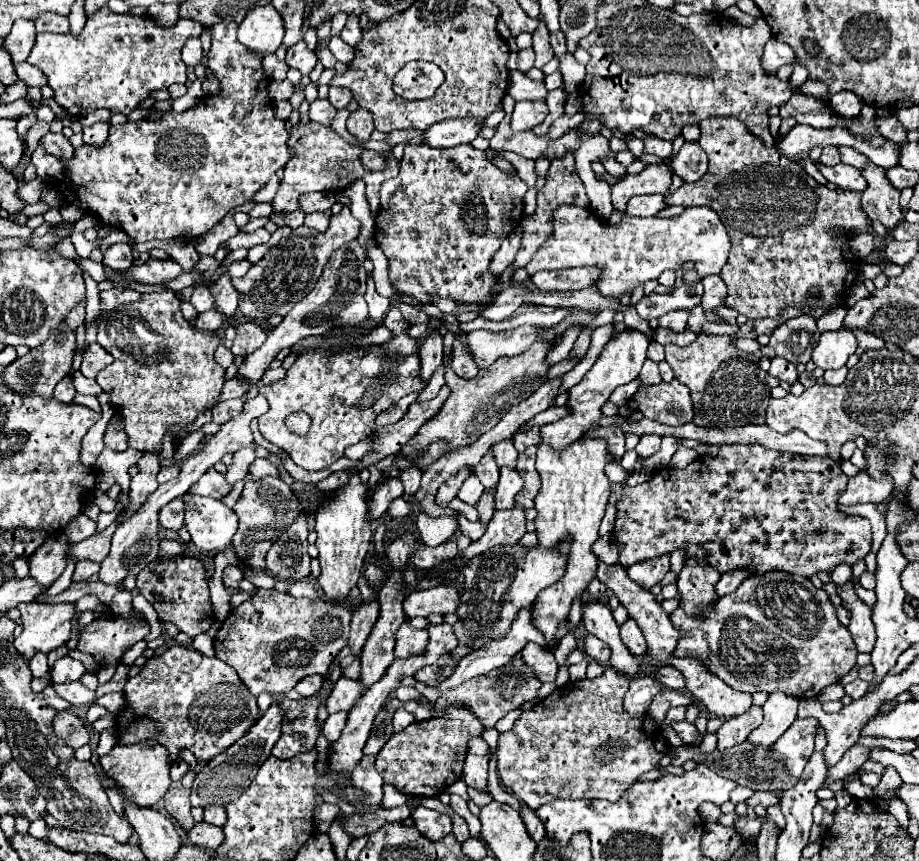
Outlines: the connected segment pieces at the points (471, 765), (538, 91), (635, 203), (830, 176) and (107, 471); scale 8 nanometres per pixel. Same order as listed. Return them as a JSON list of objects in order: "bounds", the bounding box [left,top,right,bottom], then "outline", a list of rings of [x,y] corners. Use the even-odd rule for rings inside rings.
[{"bounds":[463,756,489,790],"outline":[[[467,756],[463,768],[463,780],[467,786],[487,790],[487,764],[489,756]]]},{"bounds":[507,70,547,101],"outline":[[[513,70],[510,72],[511,84],[507,88],[507,93],[511,95],[515,101],[536,101],[545,100],[547,98],[547,88],[543,82],[535,82],[531,78],[527,78],[525,74]]]},{"bounds":[625,194,663,216],"outline":[[[649,194],[649,196],[633,196],[627,202],[625,214],[629,216],[655,216],[659,210],[663,210],[663,196],[661,194]]]},{"bounds":[819,164,867,192],"outline":[[[821,164],[821,166],[819,166],[819,170],[821,170],[821,174],[823,174],[829,182],[837,184],[837,186],[839,186],[839,188],[843,188],[843,190],[863,192],[863,190],[865,190],[865,186],[867,186],[867,182],[863,180],[861,172],[859,172],[857,168],[853,168],[853,166],[847,166],[847,164],[825,166],[825,164]]]},{"bounds":[95,447,141,504],"outline":[[[105,447],[97,458],[95,468],[99,474],[103,476],[113,476],[115,482],[121,486],[123,494],[121,494],[121,504],[127,504],[127,494],[129,494],[129,474],[127,470],[137,464],[137,460],[141,458],[139,450],[127,448],[125,452],[110,452]],[[108,453],[108,454],[106,454]]]}]

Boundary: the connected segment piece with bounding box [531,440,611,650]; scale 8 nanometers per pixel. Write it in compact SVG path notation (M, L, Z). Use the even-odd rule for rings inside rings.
M577 440L567 446L567 450L553 450L547 444L539 444L537 450L537 472L543 482L535 496L535 532L539 536L539 548L555 548L565 540L571 544L565 574L539 592L531 610L531 624L545 636L547 650L557 646L557 630L561 624L567 624L573 600L583 596L589 582L595 578L597 556L593 554L593 544L599 538L599 524L611 494L611 482L603 472L605 464L607 450L601 440Z

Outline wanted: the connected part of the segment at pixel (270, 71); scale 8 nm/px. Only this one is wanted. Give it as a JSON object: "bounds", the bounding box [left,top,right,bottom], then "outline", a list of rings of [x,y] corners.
{"bounds":[263,56,289,80],"outline":[[[265,56],[263,58],[263,72],[269,80],[285,80],[285,74],[287,74],[289,66],[281,60],[277,60],[277,56]]]}

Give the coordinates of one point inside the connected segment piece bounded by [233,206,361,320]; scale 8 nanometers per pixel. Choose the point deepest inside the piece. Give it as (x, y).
(274, 285)

